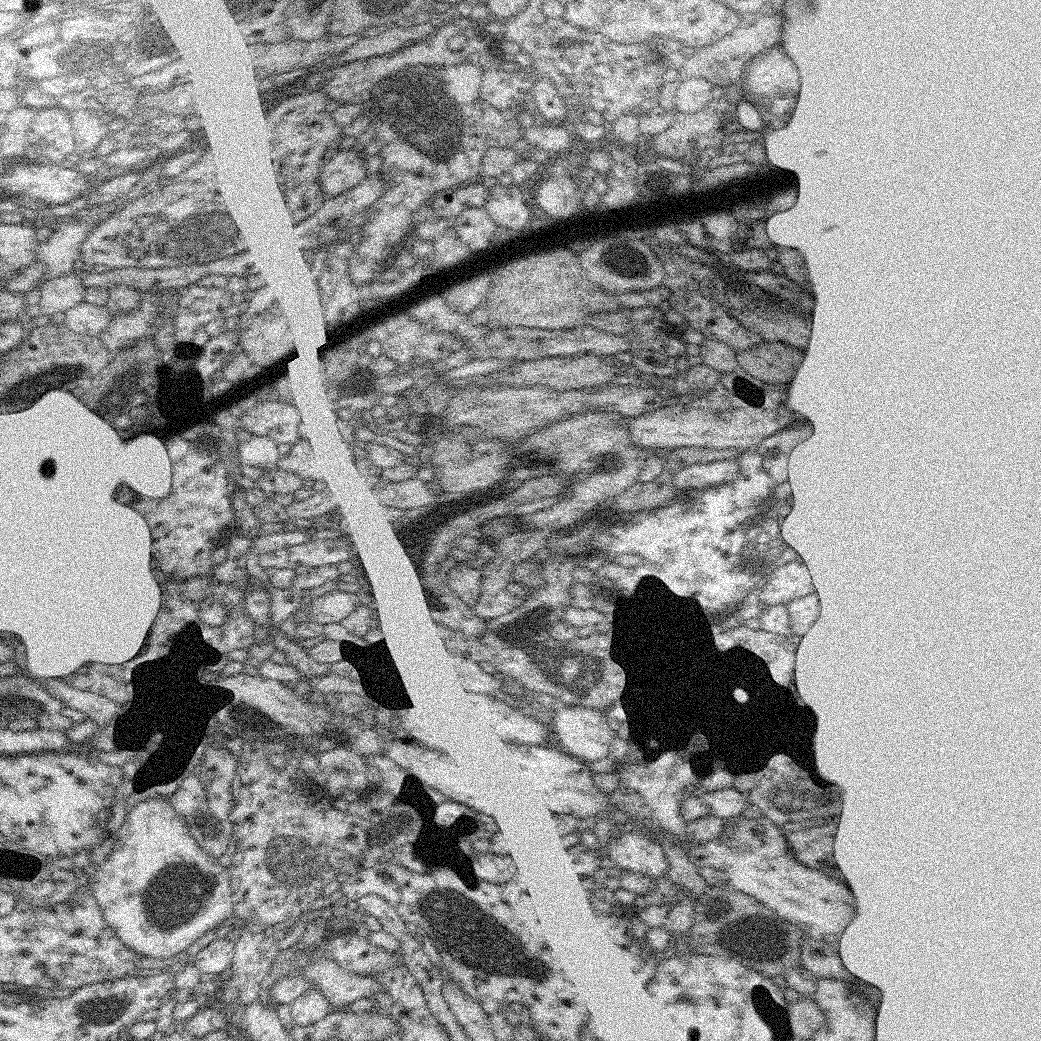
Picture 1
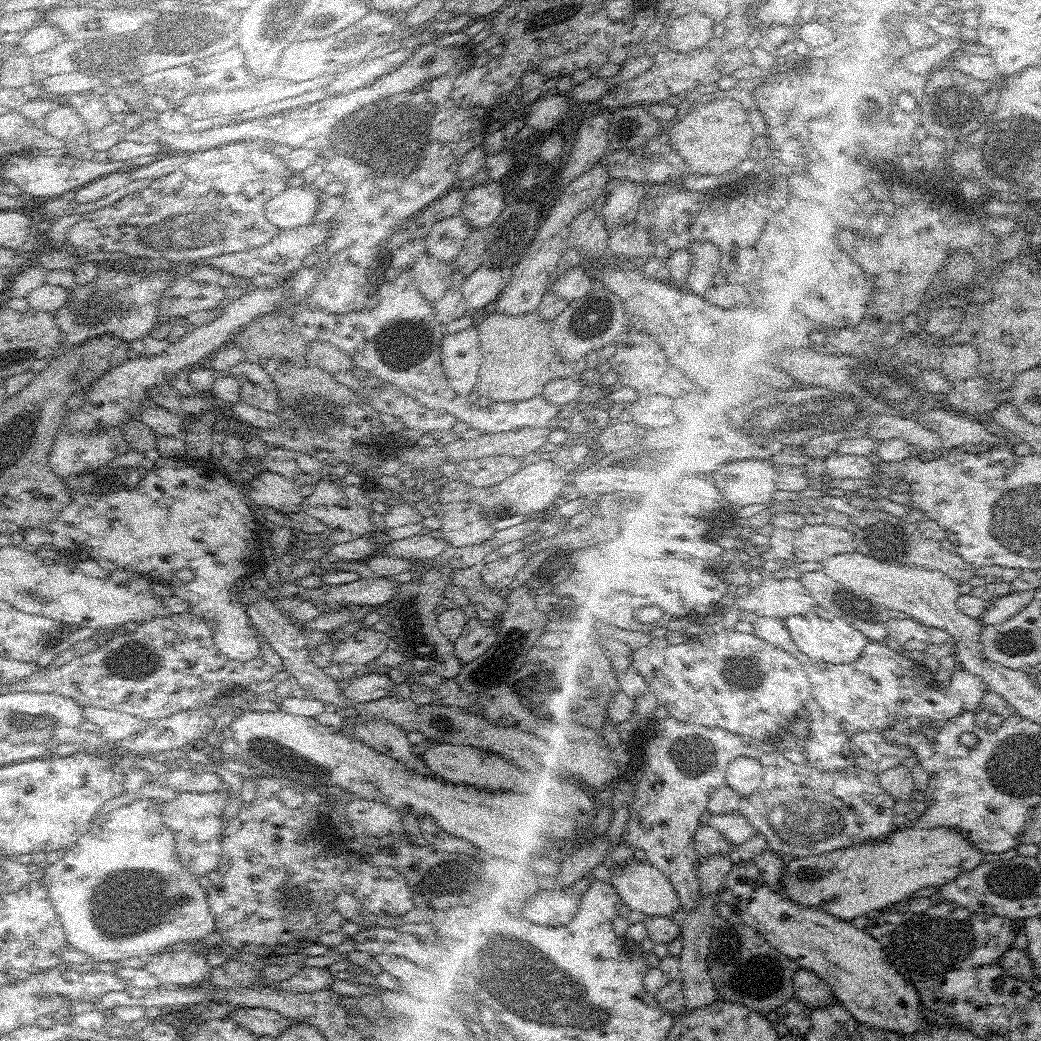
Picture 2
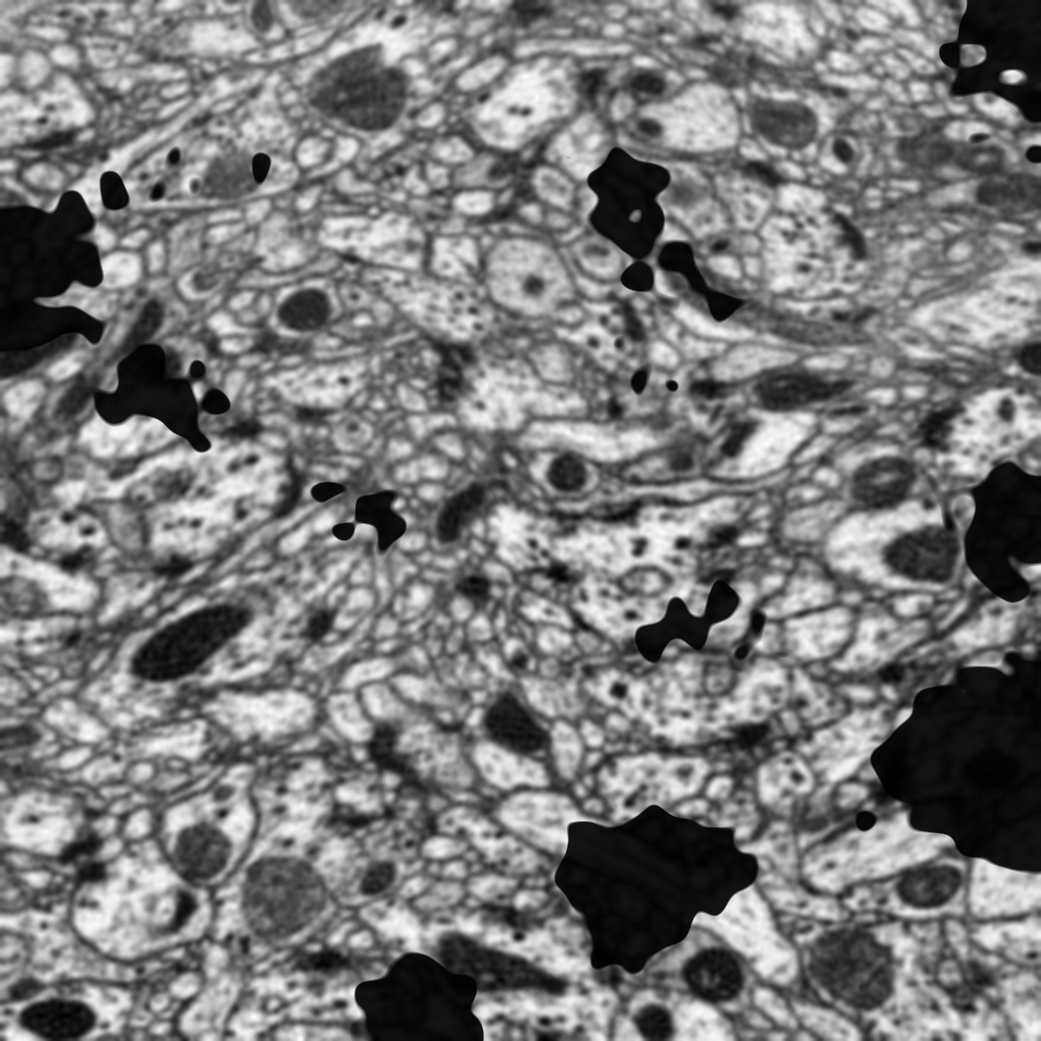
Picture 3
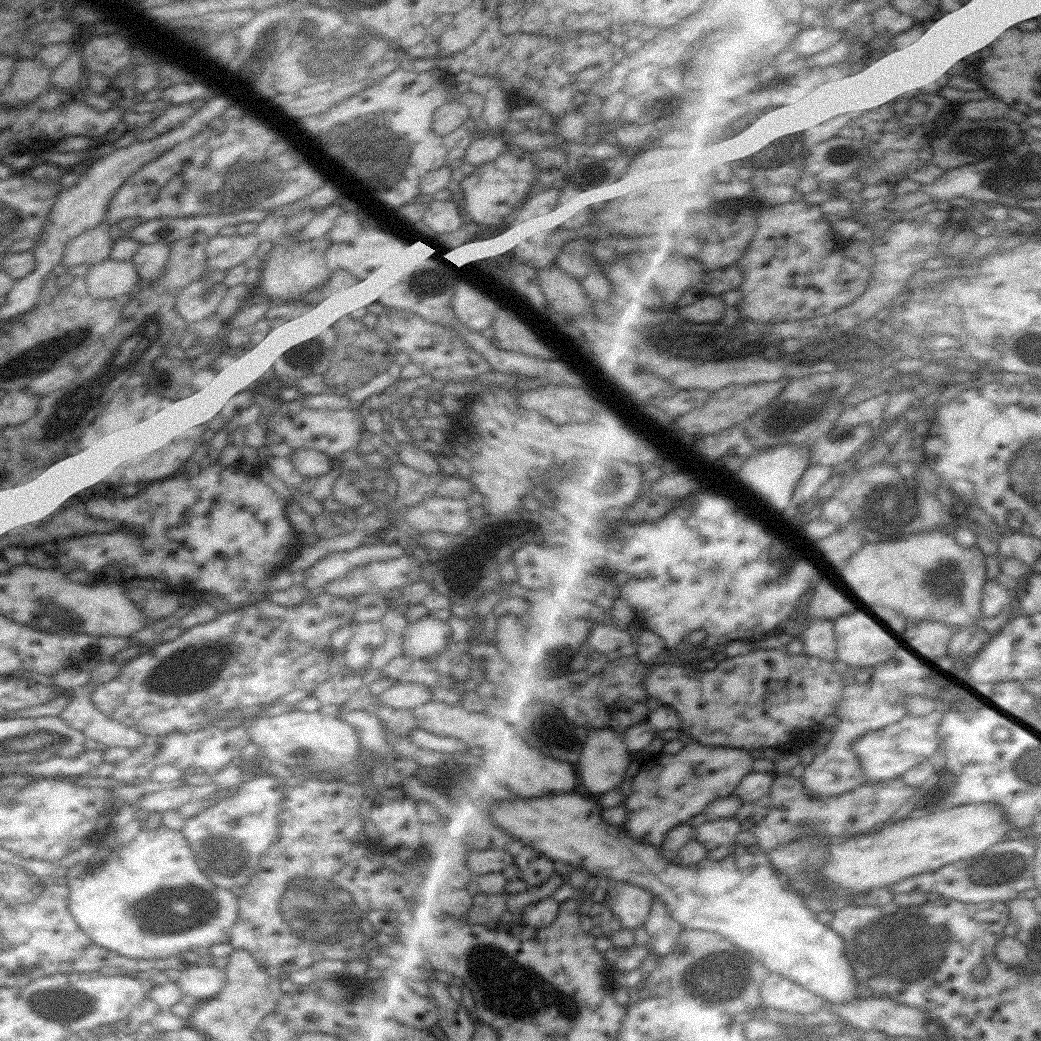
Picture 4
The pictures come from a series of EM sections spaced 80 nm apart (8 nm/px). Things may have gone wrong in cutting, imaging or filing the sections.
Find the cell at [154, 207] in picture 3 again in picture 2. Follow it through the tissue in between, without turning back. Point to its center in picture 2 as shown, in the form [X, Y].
[208, 209]

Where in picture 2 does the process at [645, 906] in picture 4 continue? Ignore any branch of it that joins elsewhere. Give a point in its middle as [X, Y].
[643, 889]

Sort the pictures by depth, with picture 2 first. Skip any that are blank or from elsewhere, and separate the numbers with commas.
2, 1, 4, 3

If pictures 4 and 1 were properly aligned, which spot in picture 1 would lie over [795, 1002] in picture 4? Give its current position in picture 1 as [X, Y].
[841, 975]

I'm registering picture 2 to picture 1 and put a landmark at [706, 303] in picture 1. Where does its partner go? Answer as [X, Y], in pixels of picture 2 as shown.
[655, 353]

